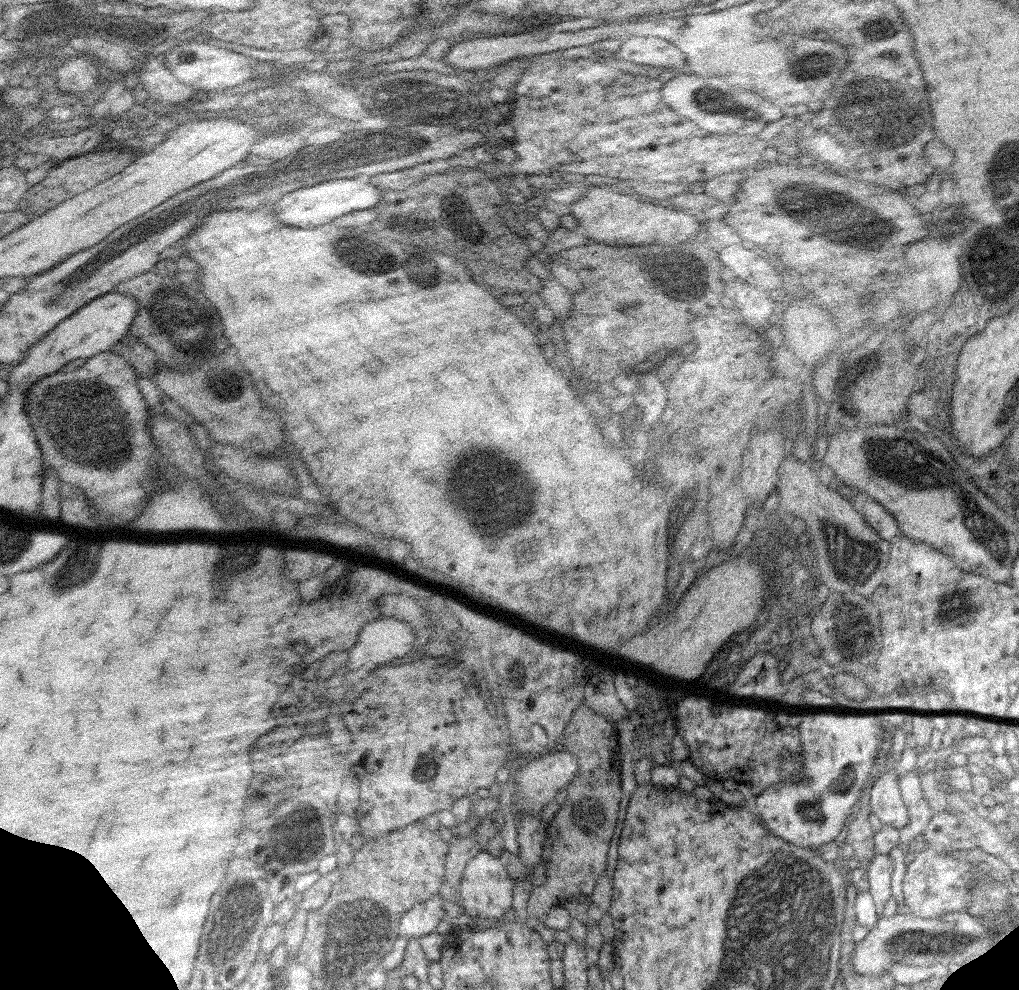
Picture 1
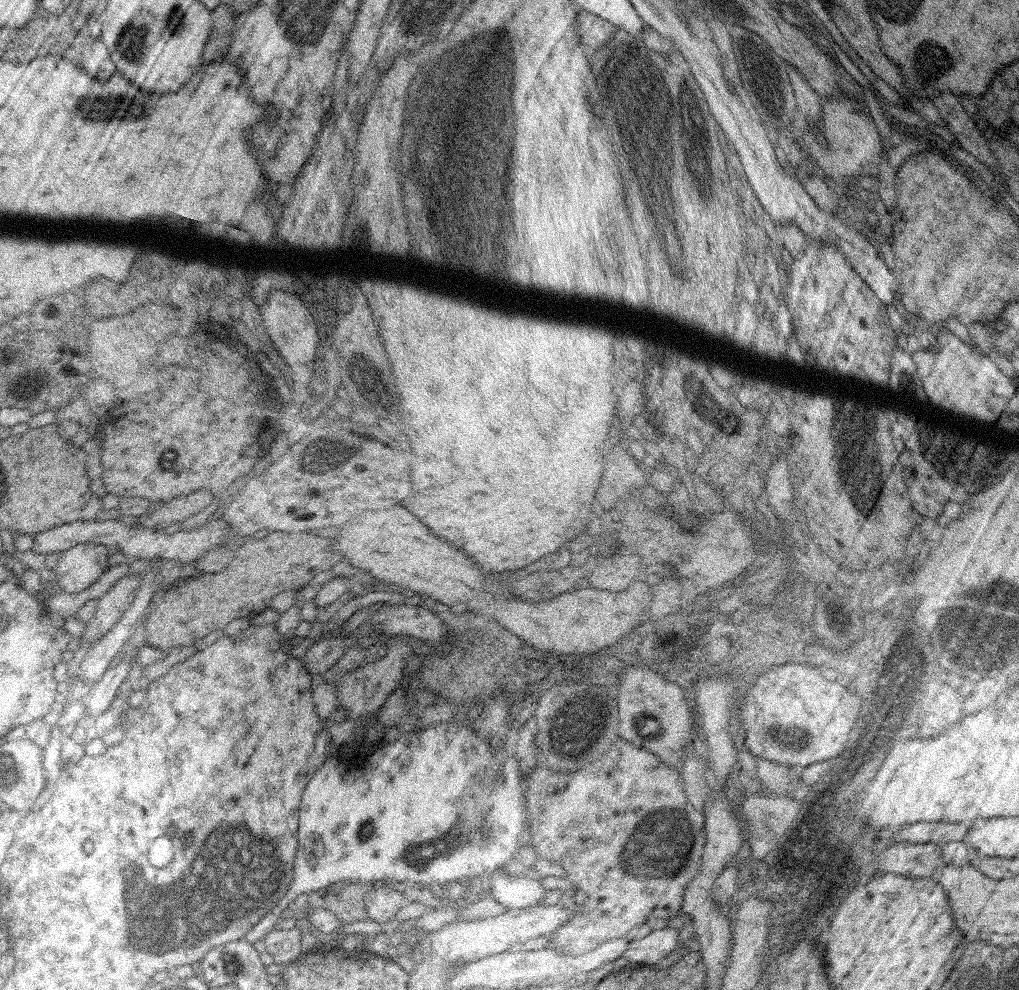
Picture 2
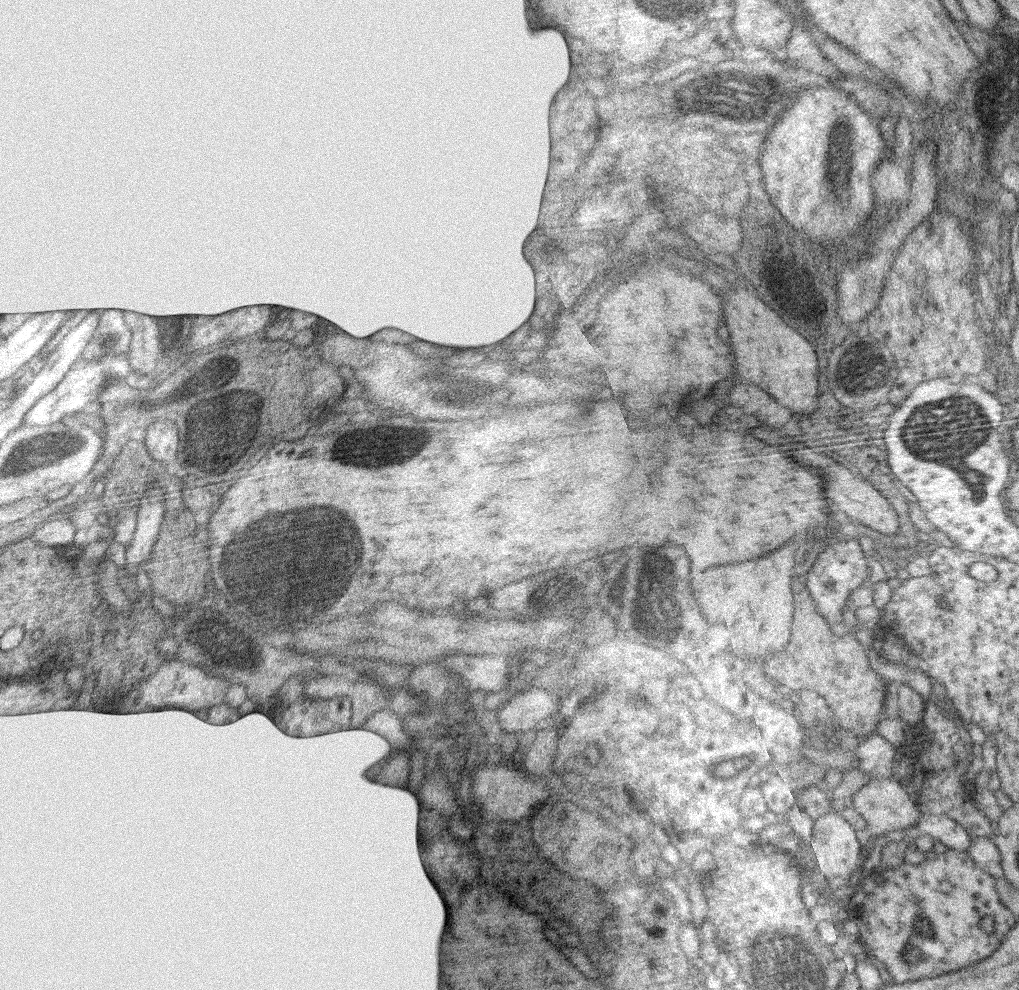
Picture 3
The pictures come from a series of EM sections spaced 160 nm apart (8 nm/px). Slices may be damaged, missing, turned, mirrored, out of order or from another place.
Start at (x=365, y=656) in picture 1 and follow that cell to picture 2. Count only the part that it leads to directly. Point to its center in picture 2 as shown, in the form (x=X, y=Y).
(x=290, y=323)

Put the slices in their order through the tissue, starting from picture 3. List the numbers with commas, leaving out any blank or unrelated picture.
3, 2, 1

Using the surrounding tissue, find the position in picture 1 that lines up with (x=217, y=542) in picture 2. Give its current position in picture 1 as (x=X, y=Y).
(x=536, y=792)

